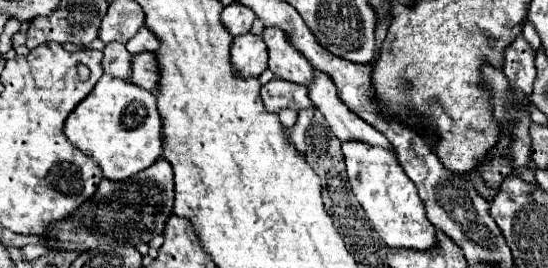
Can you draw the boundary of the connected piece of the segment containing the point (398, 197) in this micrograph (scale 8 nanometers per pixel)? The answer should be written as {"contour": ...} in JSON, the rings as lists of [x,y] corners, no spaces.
{"contour":[[[360,141],[342,143],[342,153],[346,157],[346,173],[352,193],[356,195],[358,203],[362,205],[366,217],[370,219],[382,241],[388,247],[404,247],[414,251],[434,249],[438,243],[436,227],[428,221],[422,199],[418,197],[414,183],[400,167],[396,153],[388,153],[382,147],[372,147]]]}

